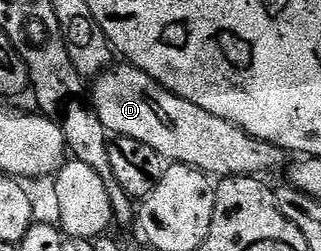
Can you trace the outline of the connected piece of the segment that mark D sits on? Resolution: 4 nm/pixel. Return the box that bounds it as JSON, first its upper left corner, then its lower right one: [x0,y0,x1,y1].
[89,62,289,178]

